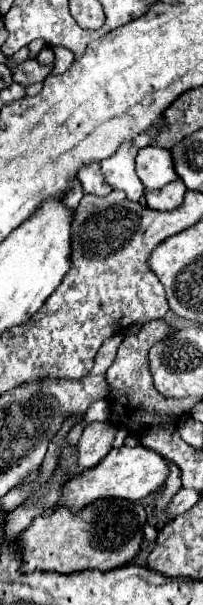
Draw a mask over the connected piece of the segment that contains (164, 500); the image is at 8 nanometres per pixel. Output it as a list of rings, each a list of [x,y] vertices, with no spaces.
[[[168,462],[170,464],[170,476],[168,476],[168,480],[166,480],[166,484],[164,484],[164,494],[156,500],[156,512],[158,512],[158,518],[162,518],[162,510],[168,506],[168,502],[172,500],[172,496],[180,490],[180,470],[172,464],[172,462]]]

